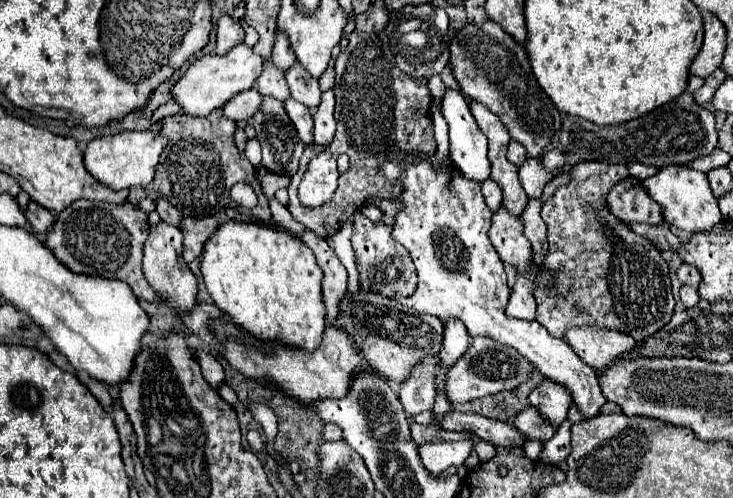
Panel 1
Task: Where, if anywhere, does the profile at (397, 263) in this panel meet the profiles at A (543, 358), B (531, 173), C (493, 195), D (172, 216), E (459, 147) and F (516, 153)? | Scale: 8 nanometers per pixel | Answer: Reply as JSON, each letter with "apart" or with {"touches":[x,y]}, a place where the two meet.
{"A":{"touches":[412,262]},"B":"apart","C":"apart","D":"apart","E":"apart","F":"apart"}

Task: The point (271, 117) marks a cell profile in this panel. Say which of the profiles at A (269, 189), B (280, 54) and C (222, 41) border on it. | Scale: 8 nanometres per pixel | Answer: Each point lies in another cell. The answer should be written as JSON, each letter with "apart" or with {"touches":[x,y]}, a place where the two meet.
{"A":{"touches":[275,171]},"B":"apart","C":"apart"}

